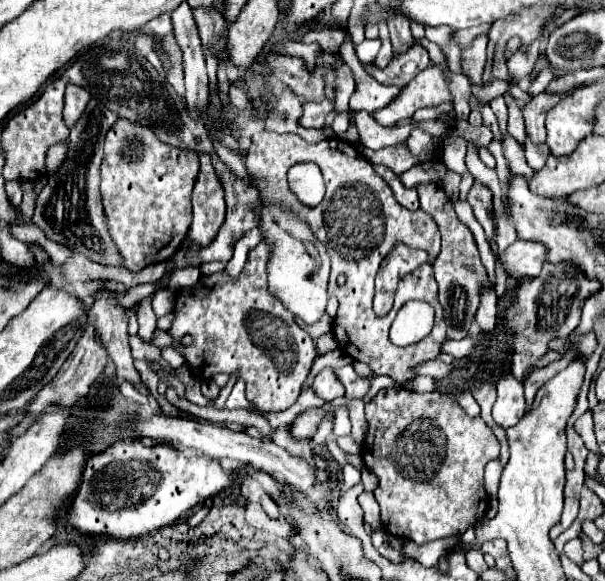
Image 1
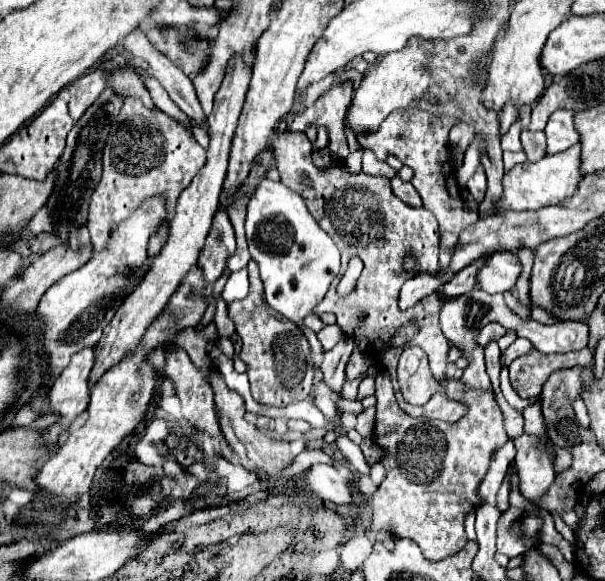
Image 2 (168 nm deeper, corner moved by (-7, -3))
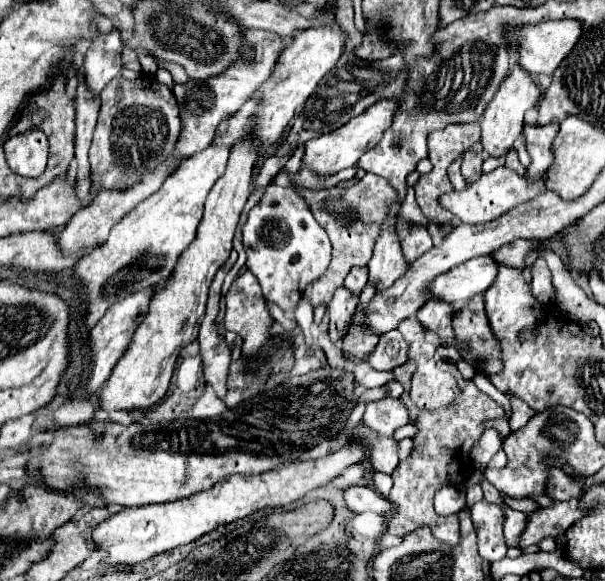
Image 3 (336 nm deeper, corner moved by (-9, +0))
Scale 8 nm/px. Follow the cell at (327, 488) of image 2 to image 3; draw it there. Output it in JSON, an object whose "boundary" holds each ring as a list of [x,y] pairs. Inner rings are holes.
{"boundary":[[[348,487],[344,493],[344,499],[354,513],[372,511],[372,513],[390,517],[394,511],[392,503],[386,497],[378,495],[376,489],[372,489],[372,487]]]}

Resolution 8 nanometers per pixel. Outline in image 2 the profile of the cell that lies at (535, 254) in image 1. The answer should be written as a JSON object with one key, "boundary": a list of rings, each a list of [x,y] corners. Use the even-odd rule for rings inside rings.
{"boundary":[[[496,252],[490,256],[484,268],[478,274],[478,286],[488,294],[498,294],[504,290],[512,290],[520,278],[522,264],[512,252]]]}

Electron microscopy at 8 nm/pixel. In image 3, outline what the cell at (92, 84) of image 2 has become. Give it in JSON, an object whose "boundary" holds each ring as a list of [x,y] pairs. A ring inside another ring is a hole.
{"boundary":[[[112,29],[106,35],[96,35],[84,57],[86,83],[94,93],[100,93],[110,79],[120,73],[122,67],[122,39],[120,31]]]}

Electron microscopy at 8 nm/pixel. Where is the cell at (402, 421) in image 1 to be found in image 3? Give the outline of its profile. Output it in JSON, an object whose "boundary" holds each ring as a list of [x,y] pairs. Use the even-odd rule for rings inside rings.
{"boundary":[[[408,361],[402,367],[394,369],[396,379],[404,385],[404,395],[402,401],[406,403],[410,415],[414,415],[416,419],[416,427],[418,427],[418,435],[414,437],[414,451],[406,461],[400,461],[400,465],[396,467],[396,471],[392,473],[394,479],[394,487],[388,495],[390,503],[396,507],[392,519],[388,521],[388,533],[392,535],[404,535],[404,533],[412,533],[416,527],[420,525],[428,525],[434,533],[436,539],[456,545],[460,541],[460,531],[458,531],[458,517],[450,515],[450,517],[440,517],[434,507],[432,507],[432,499],[434,493],[444,487],[444,485],[460,485],[472,465],[470,459],[470,449],[474,443],[478,443],[478,439],[484,433],[482,423],[486,419],[492,417],[506,417],[504,409],[492,401],[488,395],[484,395],[482,391],[478,391],[478,387],[472,381],[462,383],[460,387],[460,395],[458,399],[446,407],[446,409],[418,409],[412,399],[410,399],[410,379],[416,371],[416,361]]]}

